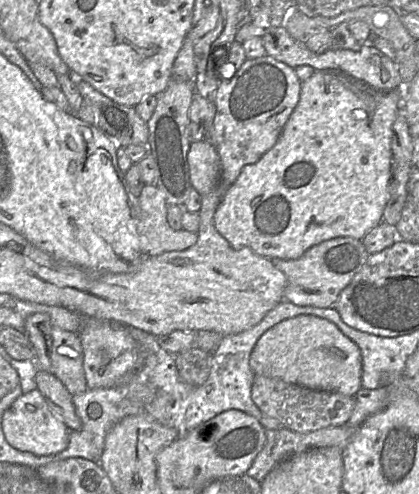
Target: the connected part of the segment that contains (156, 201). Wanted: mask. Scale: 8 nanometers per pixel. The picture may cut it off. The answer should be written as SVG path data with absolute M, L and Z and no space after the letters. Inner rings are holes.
M145 185L139 196L138 236L143 255L157 256L193 246L197 232L173 230L167 221L167 202L156 185Z

